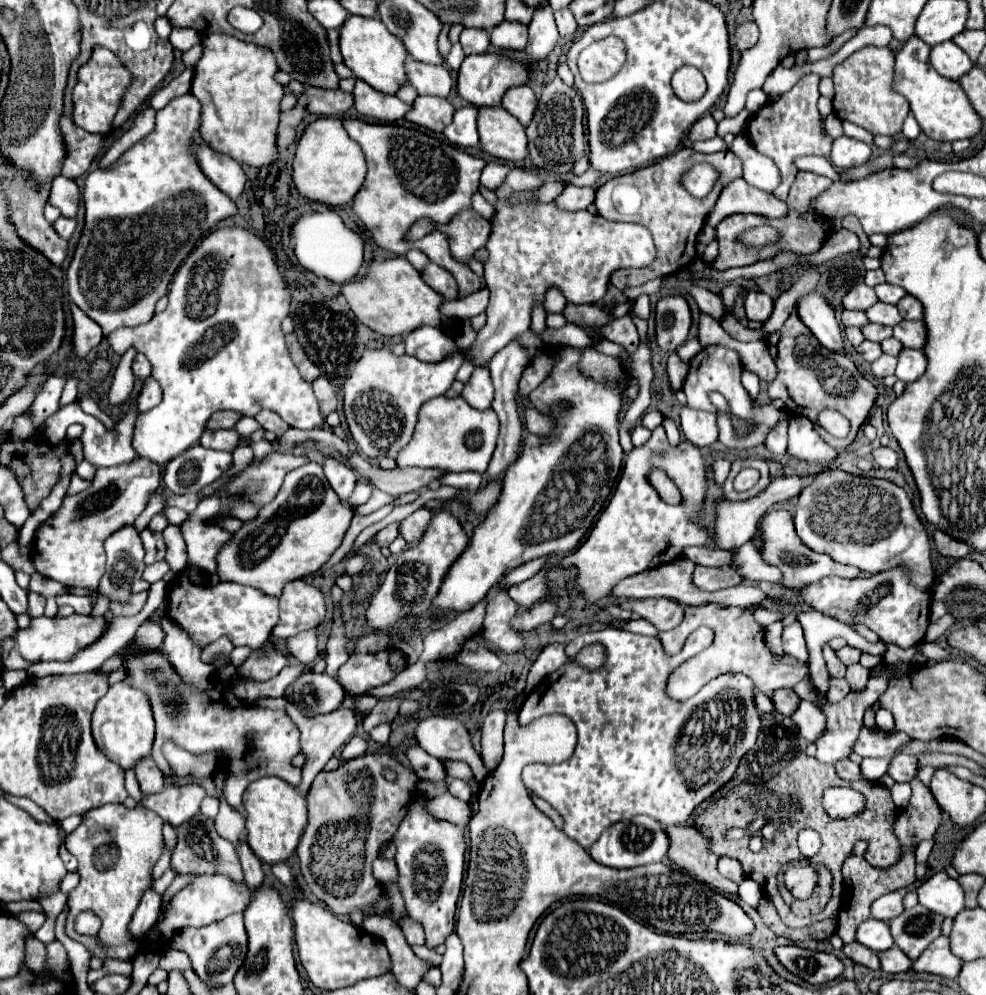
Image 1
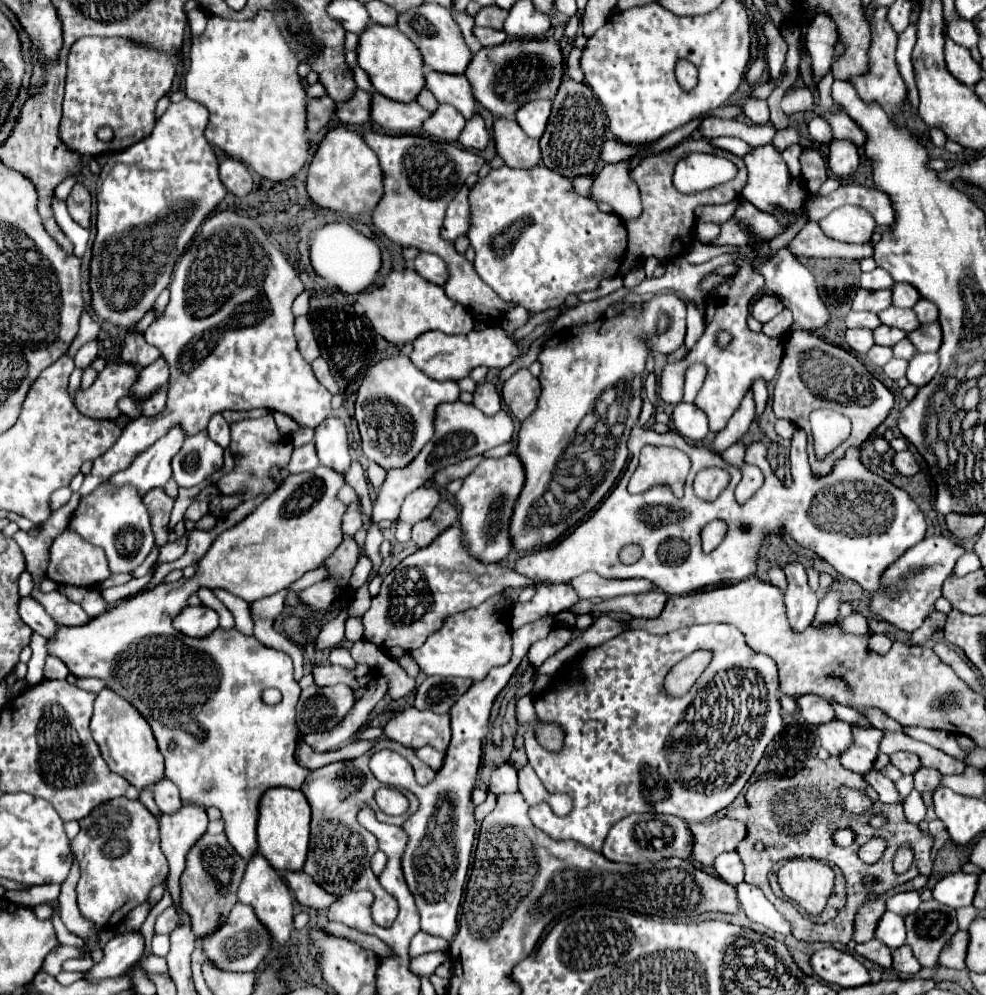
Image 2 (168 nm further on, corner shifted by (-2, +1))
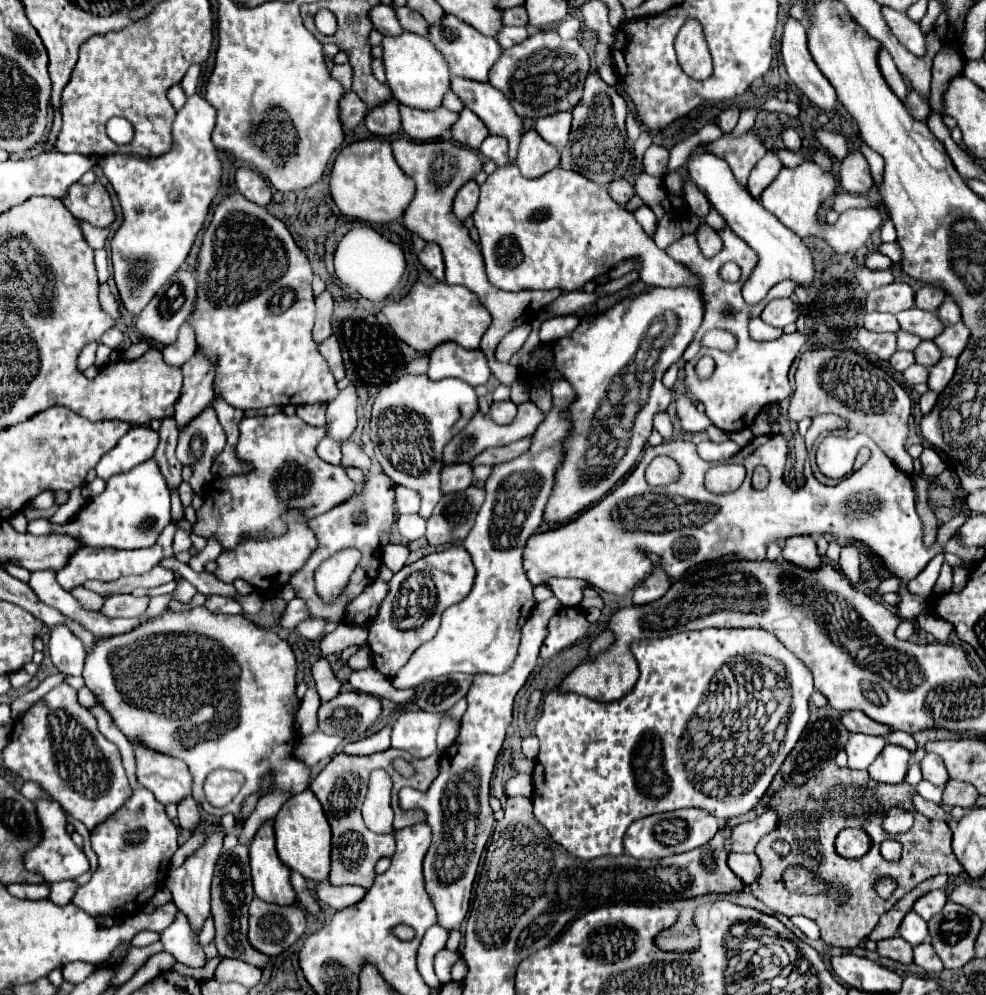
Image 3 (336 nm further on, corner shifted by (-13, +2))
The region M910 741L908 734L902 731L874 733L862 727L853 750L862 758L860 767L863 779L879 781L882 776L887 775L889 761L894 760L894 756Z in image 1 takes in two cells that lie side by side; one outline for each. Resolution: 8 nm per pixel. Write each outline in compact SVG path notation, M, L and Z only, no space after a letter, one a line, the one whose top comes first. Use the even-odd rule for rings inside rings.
M862 727L853 750L862 759L871 757L894 760L894 756L898 755L902 747L910 744L910 741L908 734L902 731L874 733Z
M866 758L860 764L863 779L879 781L882 776L887 775L889 769L889 759Z

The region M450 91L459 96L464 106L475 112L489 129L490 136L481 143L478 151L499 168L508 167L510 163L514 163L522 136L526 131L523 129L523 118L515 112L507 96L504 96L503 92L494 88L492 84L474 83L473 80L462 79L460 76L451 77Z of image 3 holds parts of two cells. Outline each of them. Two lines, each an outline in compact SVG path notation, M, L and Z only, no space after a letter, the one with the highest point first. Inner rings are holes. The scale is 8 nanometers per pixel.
M460 76L451 77L450 91L459 96L464 106L475 112L484 121L490 135L502 136L502 139L508 140L510 163L514 163L522 136L526 131L523 129L523 118L519 116L519 113L515 112L507 96L504 96L503 92L494 88L492 84L474 83L473 80L462 79Z
M488 136L486 140L481 143L478 151L497 164L496 166L499 168L508 167L510 164L508 140L502 139L502 136Z

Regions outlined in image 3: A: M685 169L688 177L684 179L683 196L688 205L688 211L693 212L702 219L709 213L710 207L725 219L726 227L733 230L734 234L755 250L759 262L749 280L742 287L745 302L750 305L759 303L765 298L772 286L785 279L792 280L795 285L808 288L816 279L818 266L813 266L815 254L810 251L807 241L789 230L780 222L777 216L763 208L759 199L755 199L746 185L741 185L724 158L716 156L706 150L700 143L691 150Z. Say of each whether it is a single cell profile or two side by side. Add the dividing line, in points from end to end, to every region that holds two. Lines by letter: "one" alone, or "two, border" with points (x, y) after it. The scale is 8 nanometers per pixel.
A: two, border (687, 178), (705, 196), (710, 206)

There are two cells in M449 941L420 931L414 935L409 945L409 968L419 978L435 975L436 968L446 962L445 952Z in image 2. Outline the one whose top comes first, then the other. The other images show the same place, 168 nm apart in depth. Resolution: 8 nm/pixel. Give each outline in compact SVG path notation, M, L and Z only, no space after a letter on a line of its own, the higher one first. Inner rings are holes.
M420 931L414 935L409 945L409 957L418 957L425 953L446 952L449 950L449 941L441 937L429 935L425 931Z
M431 952L409 957L409 968L412 974L419 978L429 978L435 975L436 968L446 962L445 952Z

